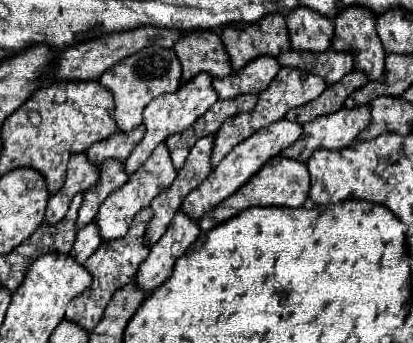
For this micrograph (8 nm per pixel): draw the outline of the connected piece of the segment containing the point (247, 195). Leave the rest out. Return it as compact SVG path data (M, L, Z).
M274 157L270 159L246 185L242 185L242 189L238 189L234 195L230 195L228 199L224 199L222 203L218 203L218 207L210 209L200 221L200 229L202 231L210 231L212 227L220 225L222 221L238 215L240 211L254 207L254 205L278 205L278 207L302 207L304 201L308 199L308 187L310 187L310 177L308 177L308 169L304 163L296 161L296 159L286 159L286 157Z

